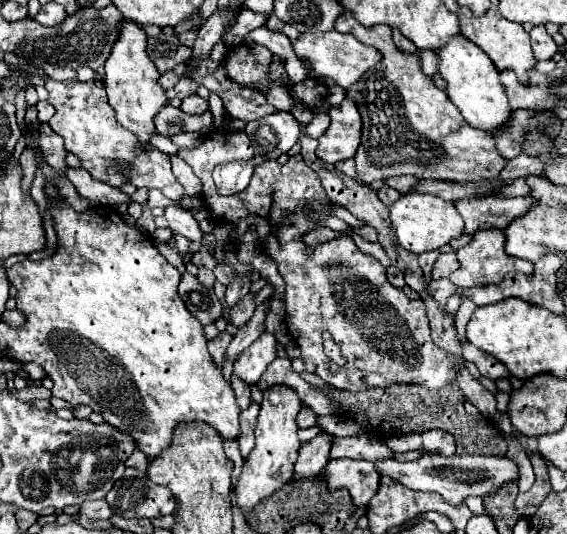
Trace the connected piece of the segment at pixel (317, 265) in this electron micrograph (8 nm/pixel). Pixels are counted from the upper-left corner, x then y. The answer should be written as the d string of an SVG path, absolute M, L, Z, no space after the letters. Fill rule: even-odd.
M214 129L210 131L210 139L204 139L198 147L180 147L178 157L182 157L194 171L196 177L202 181L202 201L206 203L210 215L218 221L224 221L232 227L236 227L236 235L232 235L234 245L238 245L246 231L256 231L260 237L262 251L276 261L278 273L284 277L286 283L286 327L292 335L292 339L302 349L302 361L306 371L316 373L326 383L334 385L336 389L346 391L362 391L368 387L388 387L392 383L418 383L428 389L440 389L444 385L454 383L454 361L440 351L434 341L430 339L430 327L424 311L422 299L408 299L402 289L394 287L386 279L386 269L370 255L364 255L354 241L348 235L336 237L326 243L314 245L314 253L306 253L310 245L302 241L302 235L308 231L322 227L320 223L330 217L328 211L314 211L308 207L310 201L318 201L320 205L332 205L320 177L316 171L306 167L300 155L294 155L288 159L286 165L280 165L276 161L262 163L254 169L254 177L250 185L232 197L220 197L216 193L214 181L212 181L212 169L216 165L228 163L228 161L248 161L254 157L252 143L244 131L224 131ZM324 333L330 333L332 339L338 343L342 357L346 359L346 365L336 365L324 355Z

